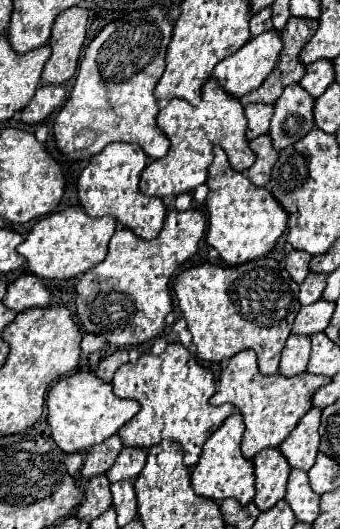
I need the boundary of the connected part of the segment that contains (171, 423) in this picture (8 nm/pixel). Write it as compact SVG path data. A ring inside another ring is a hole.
M178 342L168 344L160 356L144 352L136 364L122 364L112 378L112 386L118 398L132 398L142 406L140 412L118 432L124 446L150 448L164 440L178 440L184 448L186 466L198 462L204 442L234 412L234 406L210 404L210 398L216 392L212 370L202 368L194 354Z

